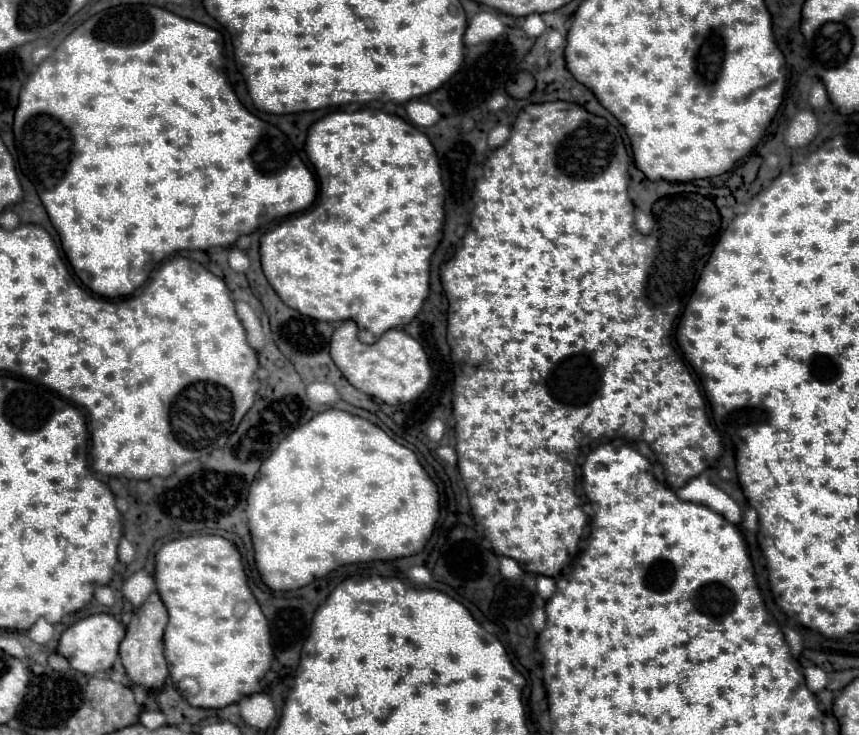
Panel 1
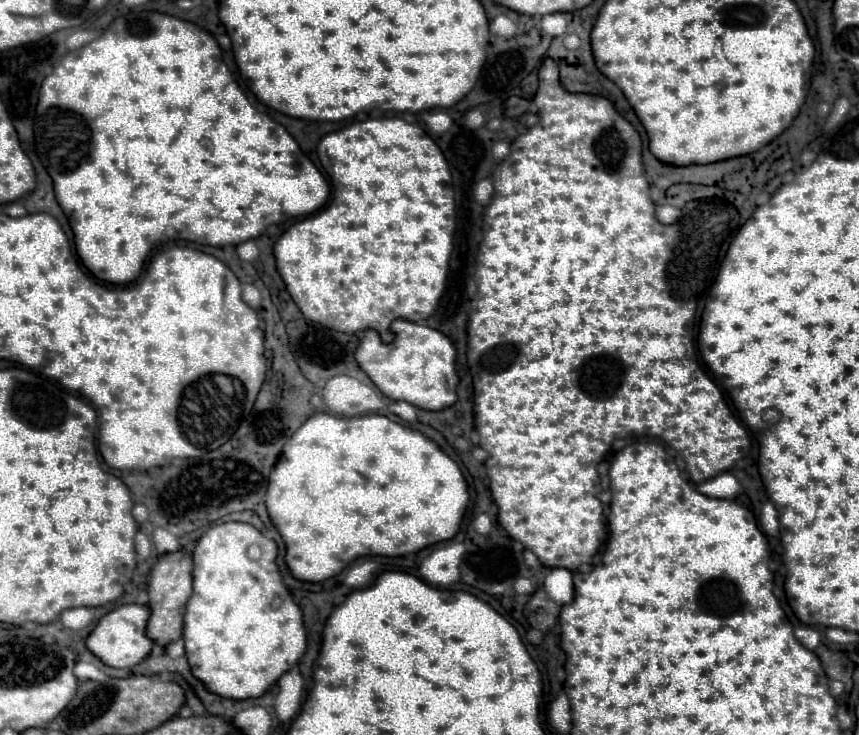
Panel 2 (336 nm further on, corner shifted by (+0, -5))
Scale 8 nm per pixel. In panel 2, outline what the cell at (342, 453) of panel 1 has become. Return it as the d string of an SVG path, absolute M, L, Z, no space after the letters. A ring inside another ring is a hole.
M315 412L291 436L291 440L287 440L277 464L273 466L273 470L269 474L269 486L267 486L267 496L265 496L265 506L267 506L269 518L285 542L285 564L291 570L291 574L303 582L323 582L323 580L339 574L343 570L343 566L349 564L351 560L357 560L363 556L403 556L403 554L425 550L437 542L451 540L459 530L467 502L469 502L467 482L465 482L459 466L447 454L443 454L435 442L431 442L423 434L419 434L411 428L405 428L381 414L343 418L343 416L331 416L325 412Z

